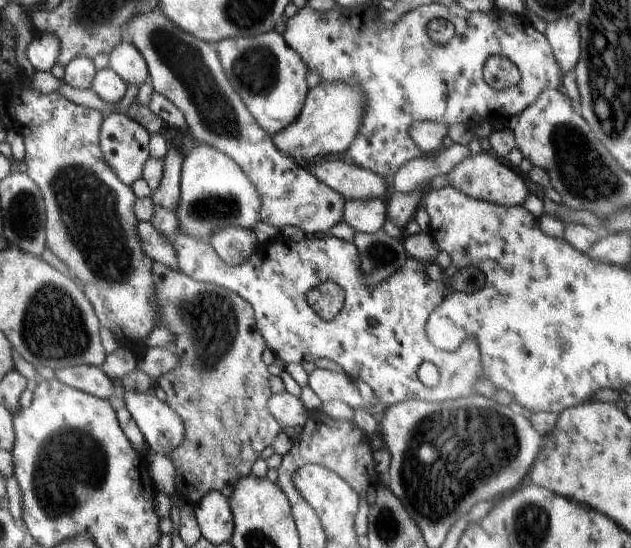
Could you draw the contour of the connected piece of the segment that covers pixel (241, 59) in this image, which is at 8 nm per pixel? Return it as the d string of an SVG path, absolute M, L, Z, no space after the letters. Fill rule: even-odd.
M269 31L254 37L235 37L225 39L214 44L223 70L225 71L231 86L239 94L249 112L253 115L255 122L270 135L278 133L286 126L293 124L301 112L307 93L307 72L309 71L302 58L290 47L277 31Z

